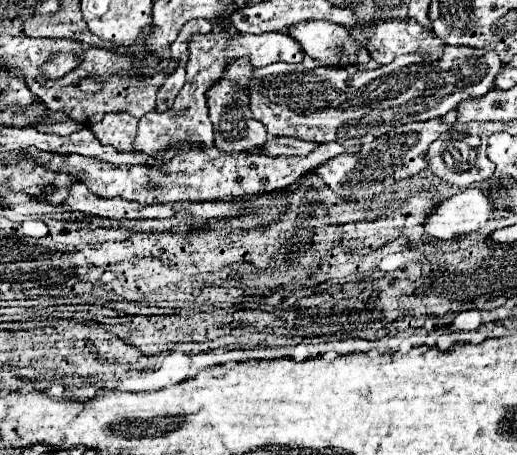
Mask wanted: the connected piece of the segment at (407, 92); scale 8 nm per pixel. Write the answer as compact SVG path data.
M445 45L443 55L439 59L431 59L423 53L407 53L397 57L393 63L375 69L375 71L351 71L345 67L305 67L301 63L287 65L287 63L271 63L267 67L255 69L253 81L249 83L251 93L251 111L257 121L261 121L269 135L289 135L299 137L303 141L313 143L327 143L337 141L347 145L371 143L375 137L391 131L395 125L411 123L411 121L427 121L433 117L441 117L457 107L459 101L467 97L481 97L485 95L495 81L495 75L501 69L501 61L497 53L491 49L475 49L475 47L455 47Z

